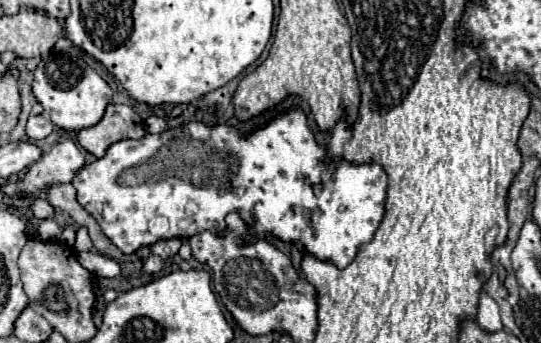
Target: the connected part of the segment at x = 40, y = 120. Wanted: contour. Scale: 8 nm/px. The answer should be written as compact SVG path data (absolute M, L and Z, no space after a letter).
M36 115L36 117L28 119L26 135L30 139L44 139L44 137L48 137L52 133L52 129L54 129L54 125L46 115Z

